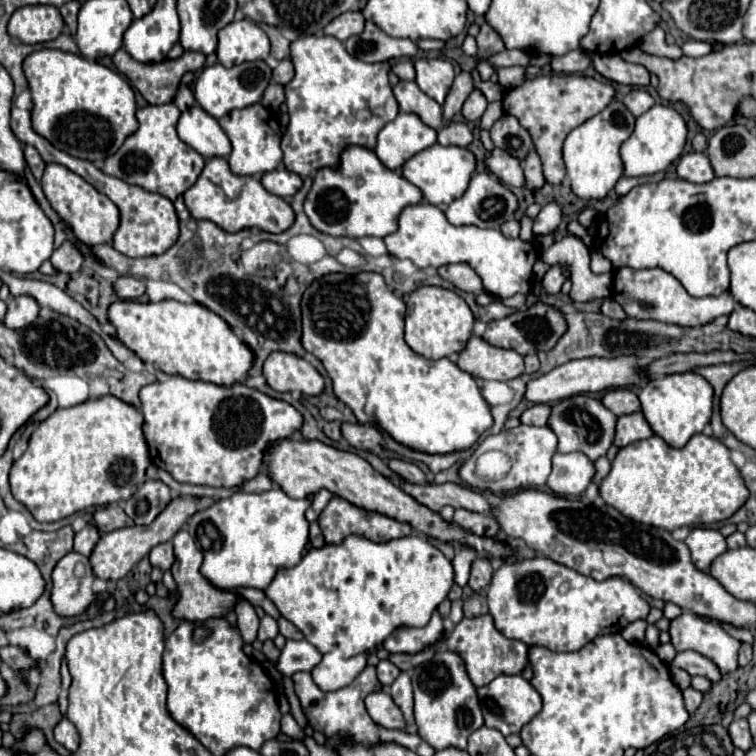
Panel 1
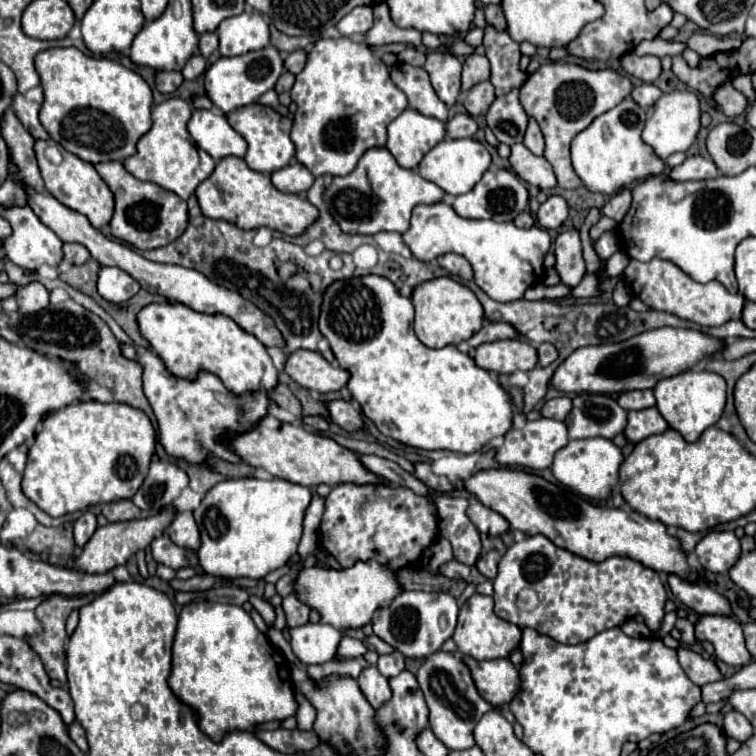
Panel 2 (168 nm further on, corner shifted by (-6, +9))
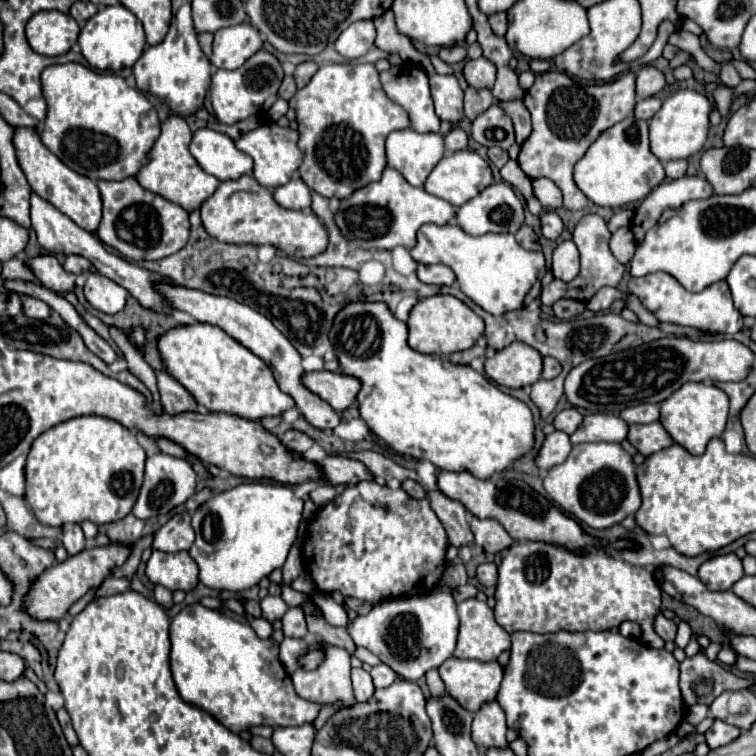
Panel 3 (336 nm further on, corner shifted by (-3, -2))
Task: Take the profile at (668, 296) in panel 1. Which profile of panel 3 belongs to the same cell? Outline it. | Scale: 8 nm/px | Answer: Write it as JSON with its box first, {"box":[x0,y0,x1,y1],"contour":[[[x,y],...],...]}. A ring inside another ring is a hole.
{"box":[627,272,743,334],"contour":[[[653,272],[653,274],[641,276],[641,278],[631,278],[627,288],[631,294],[635,294],[641,300],[641,304],[649,312],[655,314],[655,318],[659,322],[689,326],[689,328],[695,328],[701,332],[711,332],[711,334],[735,334],[743,328],[743,316],[735,308],[725,280],[711,284],[703,292],[689,292],[671,274]]]}

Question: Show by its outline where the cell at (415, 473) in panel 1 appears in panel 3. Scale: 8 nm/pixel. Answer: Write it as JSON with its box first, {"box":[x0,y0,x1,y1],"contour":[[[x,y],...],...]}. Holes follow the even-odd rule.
{"box":[427,490,473,546],"contour":[[[441,490],[427,492],[427,500],[431,502],[433,512],[443,522],[453,546],[463,546],[463,544],[473,542],[473,534],[471,534],[469,522],[467,522],[467,510],[461,502],[447,498]]]}

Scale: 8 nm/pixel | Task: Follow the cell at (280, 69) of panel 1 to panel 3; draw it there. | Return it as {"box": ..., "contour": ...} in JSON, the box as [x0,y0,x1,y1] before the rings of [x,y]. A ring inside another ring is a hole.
{"box":[293,62,319,88],"contour":[[[301,62],[301,64],[297,64],[295,74],[293,74],[293,78],[297,82],[297,88],[303,88],[309,82],[309,78],[317,72],[317,68],[319,66],[315,62]]]}

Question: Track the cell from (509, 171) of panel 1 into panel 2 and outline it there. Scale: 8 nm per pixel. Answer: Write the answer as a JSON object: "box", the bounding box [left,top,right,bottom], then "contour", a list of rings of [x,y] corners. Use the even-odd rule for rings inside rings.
{"box":[510,143,558,189],"contour":[[[524,143],[512,145],[510,163],[512,163],[514,171],[518,173],[518,177],[534,187],[552,189],[558,185],[552,165],[544,157],[538,157],[532,151],[528,151]]]}

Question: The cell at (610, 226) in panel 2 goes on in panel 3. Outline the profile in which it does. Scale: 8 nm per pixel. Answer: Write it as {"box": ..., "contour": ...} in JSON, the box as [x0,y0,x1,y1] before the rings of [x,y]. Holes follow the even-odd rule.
{"box":[607,210,633,232],"contour":[[[621,210],[619,214],[615,214],[609,222],[607,222],[607,228],[609,228],[609,232],[615,232],[617,228],[621,228],[621,226],[627,226],[627,222],[631,220],[631,216],[633,216],[633,212],[631,210]]]}

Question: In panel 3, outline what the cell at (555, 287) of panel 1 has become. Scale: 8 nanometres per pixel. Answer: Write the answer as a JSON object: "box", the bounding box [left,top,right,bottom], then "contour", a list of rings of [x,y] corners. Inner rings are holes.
{"box":[551,240,579,282],"contour":[[[573,240],[561,242],[555,248],[551,270],[553,270],[553,276],[563,282],[571,282],[579,274],[579,252]]]}

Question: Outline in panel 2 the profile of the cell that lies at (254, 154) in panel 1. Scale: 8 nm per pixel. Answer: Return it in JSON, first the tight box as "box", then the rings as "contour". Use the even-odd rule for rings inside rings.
{"box":[228,103,296,175],"contour":[[[258,103],[240,107],[232,113],[228,113],[228,123],[234,131],[238,131],[246,139],[248,153],[244,159],[246,159],[248,167],[254,171],[270,175],[270,173],[286,167],[296,153],[296,145],[290,141],[292,121],[288,117],[282,117],[280,113],[276,113],[272,107],[264,107]]]}

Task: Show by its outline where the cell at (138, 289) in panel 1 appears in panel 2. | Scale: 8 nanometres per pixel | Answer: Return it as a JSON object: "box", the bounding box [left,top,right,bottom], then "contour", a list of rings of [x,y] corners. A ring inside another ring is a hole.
{"box":[96,267,140,303],"contour":[[[102,267],[98,271],[96,289],[102,299],[110,303],[122,303],[134,297],[140,291],[140,285],[136,279],[132,279],[128,273],[124,273],[118,267]]]}

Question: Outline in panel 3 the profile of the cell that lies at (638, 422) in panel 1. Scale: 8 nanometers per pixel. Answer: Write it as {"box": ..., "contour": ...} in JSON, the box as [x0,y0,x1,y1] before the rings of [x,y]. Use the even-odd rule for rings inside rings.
{"box":[627,422,673,456],"contour":[[[661,422],[651,424],[631,424],[627,440],[641,452],[643,456],[649,456],[657,450],[663,450],[673,444],[673,438],[667,434],[667,430],[661,426]]]}

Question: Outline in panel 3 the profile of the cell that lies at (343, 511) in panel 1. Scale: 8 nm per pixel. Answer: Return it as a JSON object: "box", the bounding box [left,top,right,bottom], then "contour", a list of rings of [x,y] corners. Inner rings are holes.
{"box":[303,480,447,604],"contour":[[[371,480],[347,486],[335,500],[325,504],[313,516],[303,540],[303,566],[313,576],[321,592],[339,590],[343,596],[379,604],[383,598],[431,592],[447,566],[445,550],[445,528],[437,514],[431,510],[427,498],[415,500],[403,488],[391,490],[385,484]]]}

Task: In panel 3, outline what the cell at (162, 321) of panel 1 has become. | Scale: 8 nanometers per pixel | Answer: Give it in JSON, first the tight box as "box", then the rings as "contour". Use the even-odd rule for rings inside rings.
{"box":[157,324,295,420],"contour":[[[211,324],[175,326],[157,338],[157,350],[167,372],[185,386],[197,404],[207,406],[211,412],[225,412],[249,420],[263,416],[281,416],[295,402],[279,390],[269,366]]]}

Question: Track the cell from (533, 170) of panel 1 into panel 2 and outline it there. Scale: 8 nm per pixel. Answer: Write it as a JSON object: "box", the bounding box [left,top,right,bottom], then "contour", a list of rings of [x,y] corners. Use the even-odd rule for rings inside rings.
{"box":[524,117,544,155],"contour":[[[534,117],[528,119],[528,129],[524,135],[524,145],[534,153],[534,155],[542,155],[544,153],[544,137],[540,133],[540,127],[536,123]]]}

